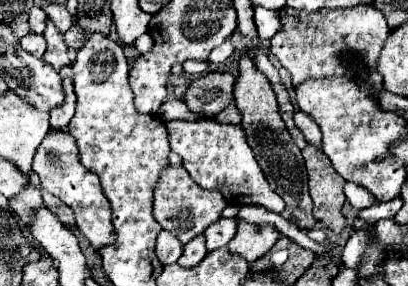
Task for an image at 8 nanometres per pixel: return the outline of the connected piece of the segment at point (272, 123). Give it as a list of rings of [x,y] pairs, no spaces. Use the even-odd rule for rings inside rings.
[[[242,53],[238,61],[238,79],[234,85],[234,97],[236,97],[238,111],[242,113],[242,129],[246,133],[246,141],[254,151],[254,157],[260,163],[260,169],[264,171],[272,191],[276,191],[286,203],[282,217],[296,217],[300,223],[300,229],[314,227],[316,219],[312,215],[312,199],[308,195],[306,167],[304,167],[300,149],[294,145],[278,113],[278,101],[274,97],[270,81],[266,81],[266,77],[262,77],[258,69],[254,69],[254,61],[250,61],[246,53]]]

